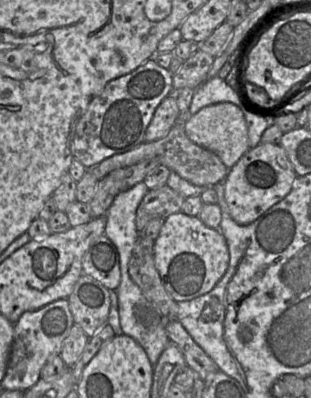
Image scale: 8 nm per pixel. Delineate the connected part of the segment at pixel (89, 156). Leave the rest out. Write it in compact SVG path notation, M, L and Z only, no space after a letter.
M149 59L129 74L109 81L99 95L93 98L85 113L78 120L71 142L73 158L88 169L106 158L134 149L144 142L144 136L153 114L161 101L174 92L173 74Z

